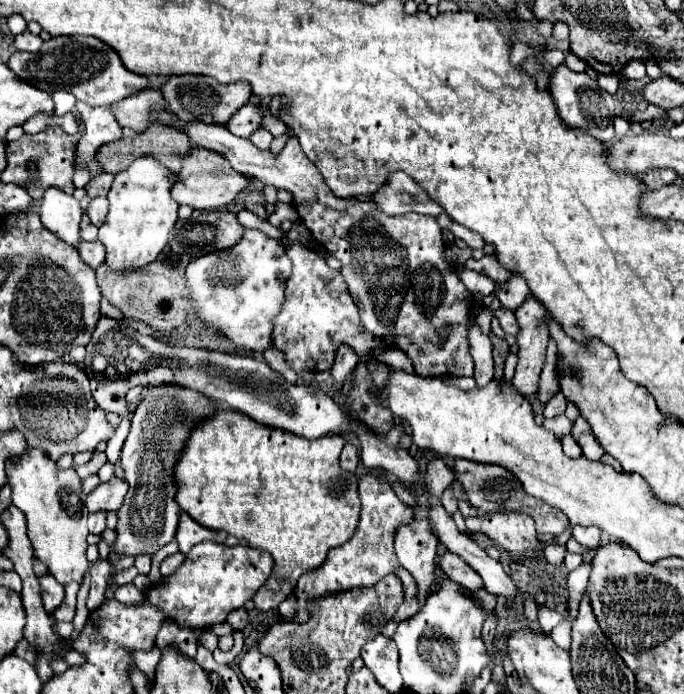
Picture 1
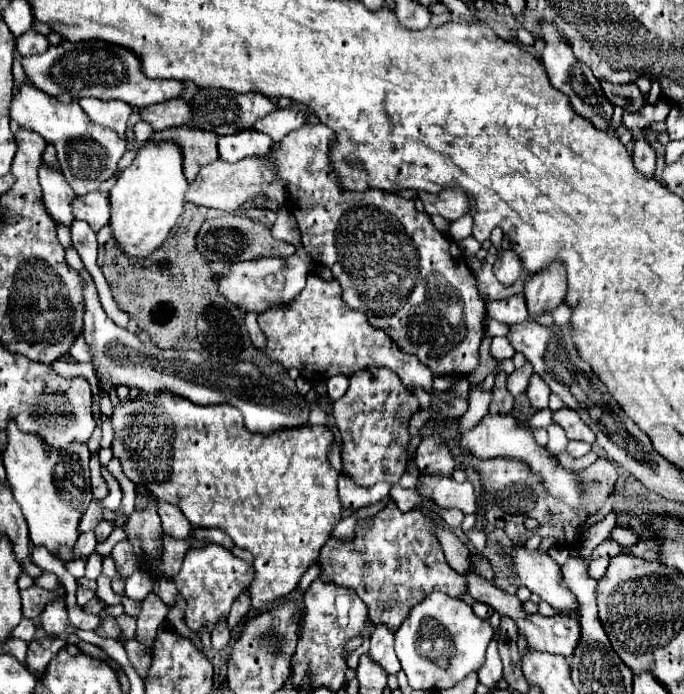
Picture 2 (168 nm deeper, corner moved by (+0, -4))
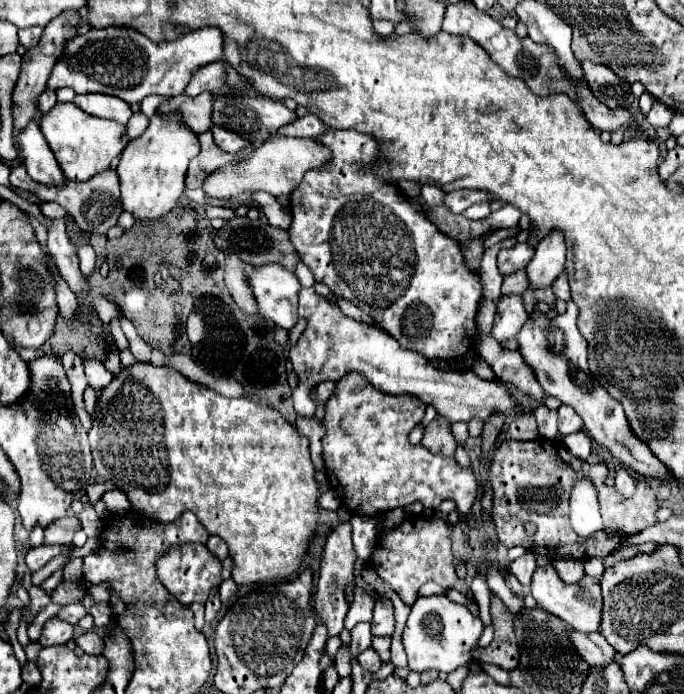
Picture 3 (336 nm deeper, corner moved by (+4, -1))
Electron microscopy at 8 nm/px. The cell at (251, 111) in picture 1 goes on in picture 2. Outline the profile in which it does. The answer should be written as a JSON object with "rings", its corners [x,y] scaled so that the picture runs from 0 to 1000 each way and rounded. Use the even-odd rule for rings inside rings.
{"rings":[[[427,153],[427,156],[406,156],[406,161],[395,161],[395,167],[383,167],[383,173],[371,179],[371,187],[392,193],[401,205],[409,205],[418,193],[436,187],[442,179],[447,179],[444,164],[439,161],[439,156]]]}

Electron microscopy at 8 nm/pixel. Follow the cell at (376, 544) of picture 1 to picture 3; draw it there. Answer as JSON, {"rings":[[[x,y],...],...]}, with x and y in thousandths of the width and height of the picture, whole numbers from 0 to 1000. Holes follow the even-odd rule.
{"rings":[[[614,742],[594,745],[585,759],[573,762],[564,774],[556,777],[556,791],[550,794],[544,811],[556,826],[556,831],[573,843],[573,849],[585,857],[585,863],[594,872],[602,872],[608,866],[614,843],[626,837],[637,837],[646,846],[664,846],[670,837],[664,823],[664,803],[658,791],[658,762],[652,751],[640,742],[632,751],[623,751]],[[558,788],[582,797],[573,803],[573,811],[570,808],[558,811]]]}

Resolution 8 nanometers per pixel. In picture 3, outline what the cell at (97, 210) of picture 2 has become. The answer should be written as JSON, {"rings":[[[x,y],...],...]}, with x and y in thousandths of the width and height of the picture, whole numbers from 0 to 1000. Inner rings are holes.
{"rings":[[[26,238],[15,249],[15,264],[20,269],[32,269],[32,272],[41,272],[41,275],[53,278],[61,290],[79,290],[79,293],[91,295],[108,313],[111,324],[126,336],[152,339],[161,327],[167,327],[173,321],[173,313],[178,307],[175,264],[173,264],[173,252],[170,252],[167,244],[155,244],[155,246],[137,252],[132,261],[123,261],[123,264],[96,261],[91,267],[56,267],[53,261],[44,261],[38,244],[32,238]]]}

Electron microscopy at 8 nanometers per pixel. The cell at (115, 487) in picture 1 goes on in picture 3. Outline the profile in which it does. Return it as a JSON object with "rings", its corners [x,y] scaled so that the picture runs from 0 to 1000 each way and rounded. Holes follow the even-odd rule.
{"rings":[[[111,719],[105,725],[108,745],[91,745],[91,751],[79,751],[73,762],[64,762],[64,785],[99,785],[105,782],[108,768],[117,762],[114,739],[120,736],[120,725]]]}

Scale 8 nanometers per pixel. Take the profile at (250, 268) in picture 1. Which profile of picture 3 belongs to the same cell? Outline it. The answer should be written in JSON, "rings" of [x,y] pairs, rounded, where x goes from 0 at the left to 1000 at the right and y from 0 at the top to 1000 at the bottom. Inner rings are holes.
{"rings":[[[383,382],[363,399],[363,405],[371,416],[371,428],[374,428],[380,454],[389,460],[398,460],[406,471],[424,477],[436,463],[436,451],[433,451],[436,419],[439,419],[436,399],[424,390],[418,390],[412,382]]]}

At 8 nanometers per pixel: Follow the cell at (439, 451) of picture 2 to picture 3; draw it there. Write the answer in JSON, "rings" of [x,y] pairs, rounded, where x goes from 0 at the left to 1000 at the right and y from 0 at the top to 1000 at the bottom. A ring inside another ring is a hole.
{"rings":[[[637,598],[629,612],[620,618],[617,641],[629,647],[632,653],[646,653],[646,656],[664,656],[667,647],[667,633],[661,627],[661,610],[652,607],[652,601]]]}

